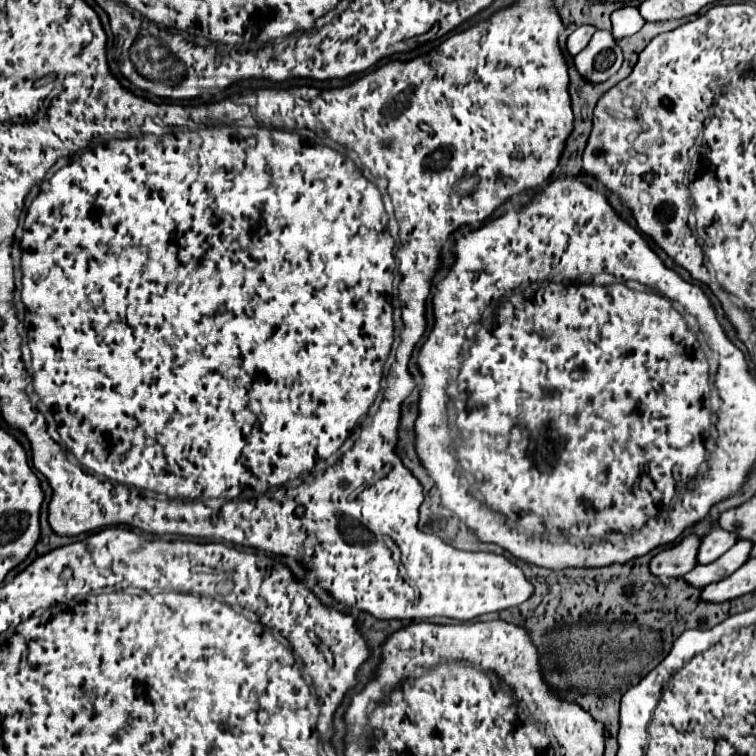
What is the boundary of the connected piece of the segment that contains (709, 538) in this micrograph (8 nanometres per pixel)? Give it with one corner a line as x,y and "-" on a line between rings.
715,528
707,536
701,538
701,546
697,550
697,564
709,564
717,560
723,552
727,552
737,542
737,536
731,532
725,532
721,528

